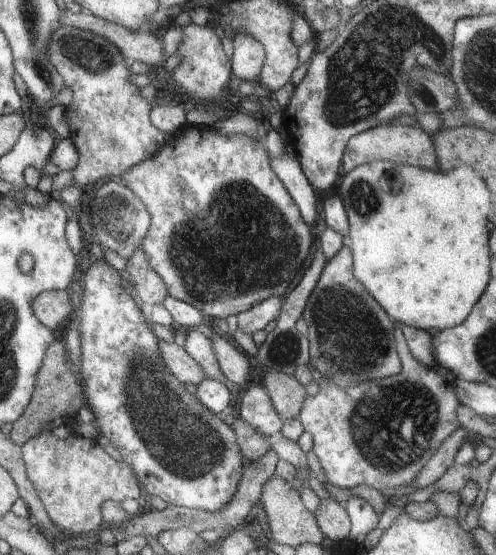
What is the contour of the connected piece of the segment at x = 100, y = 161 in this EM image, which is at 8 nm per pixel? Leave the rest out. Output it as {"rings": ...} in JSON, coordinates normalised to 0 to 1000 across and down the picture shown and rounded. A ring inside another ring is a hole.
{"rings":[[[123,45],[115,50],[99,72],[99,110],[113,119],[129,144],[131,157],[147,166],[145,182],[131,198],[135,223],[139,227],[139,252],[147,256],[159,288],[147,306],[147,328],[151,335],[169,337],[175,332],[192,330],[204,321],[244,323],[248,310],[260,303],[304,285],[308,274],[321,270],[345,243],[325,238],[306,223],[304,184],[296,182],[282,169],[280,155],[260,148],[266,128],[252,117],[250,97],[236,88],[226,74],[214,72],[208,65],[185,61],[183,54],[157,54]]]}

